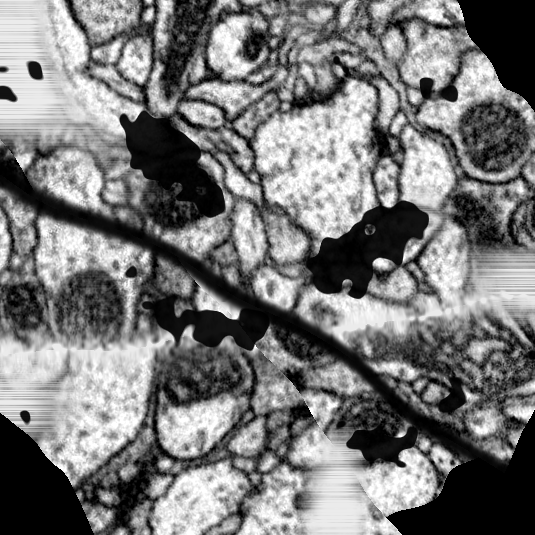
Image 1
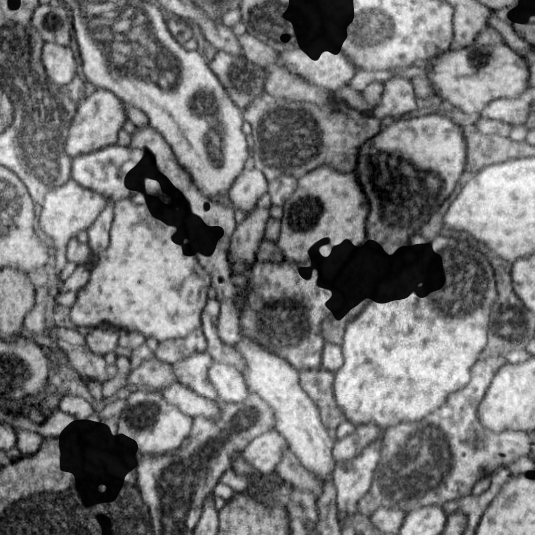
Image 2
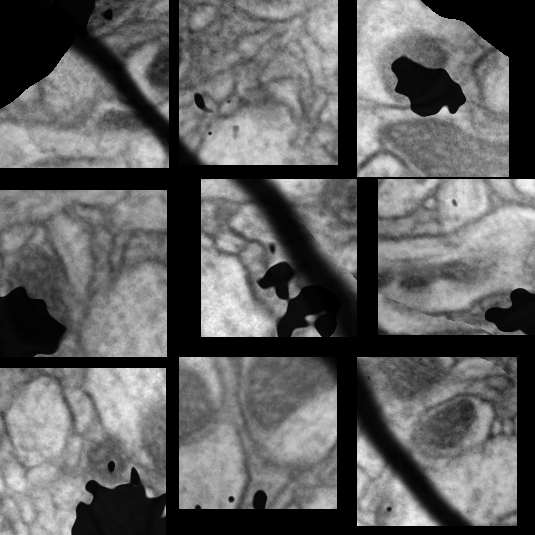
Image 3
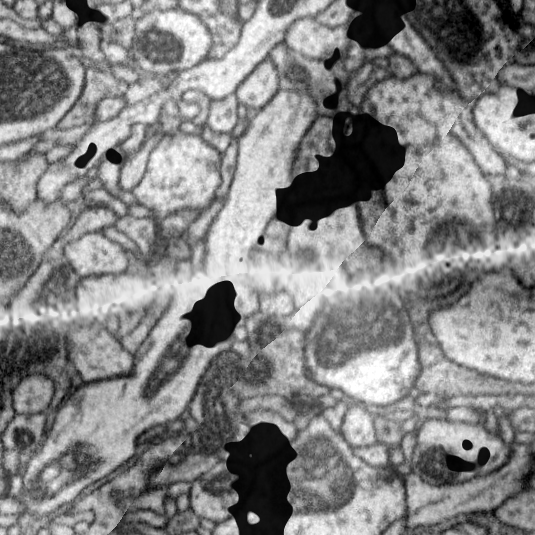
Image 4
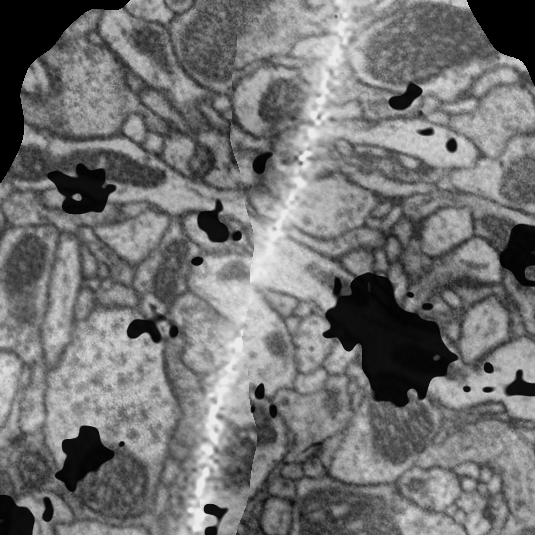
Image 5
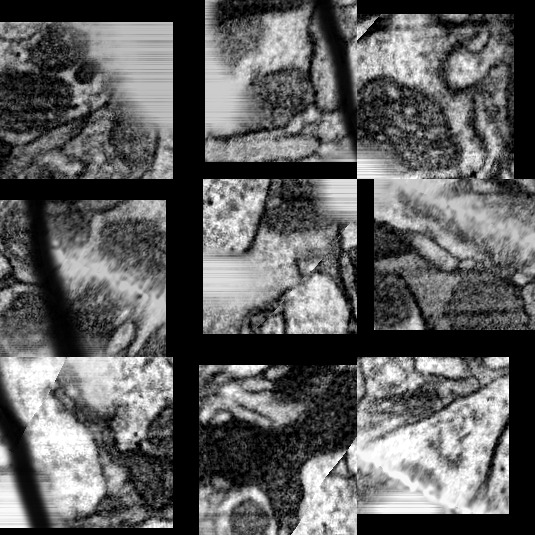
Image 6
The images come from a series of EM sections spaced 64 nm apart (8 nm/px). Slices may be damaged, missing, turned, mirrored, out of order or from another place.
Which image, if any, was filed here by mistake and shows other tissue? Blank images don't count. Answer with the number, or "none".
6

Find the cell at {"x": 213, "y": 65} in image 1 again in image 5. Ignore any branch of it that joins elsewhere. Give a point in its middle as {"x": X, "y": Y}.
{"x": 273, "y": 99}

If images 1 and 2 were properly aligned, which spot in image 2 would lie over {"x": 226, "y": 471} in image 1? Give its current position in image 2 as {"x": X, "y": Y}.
{"x": 431, "y": 89}

